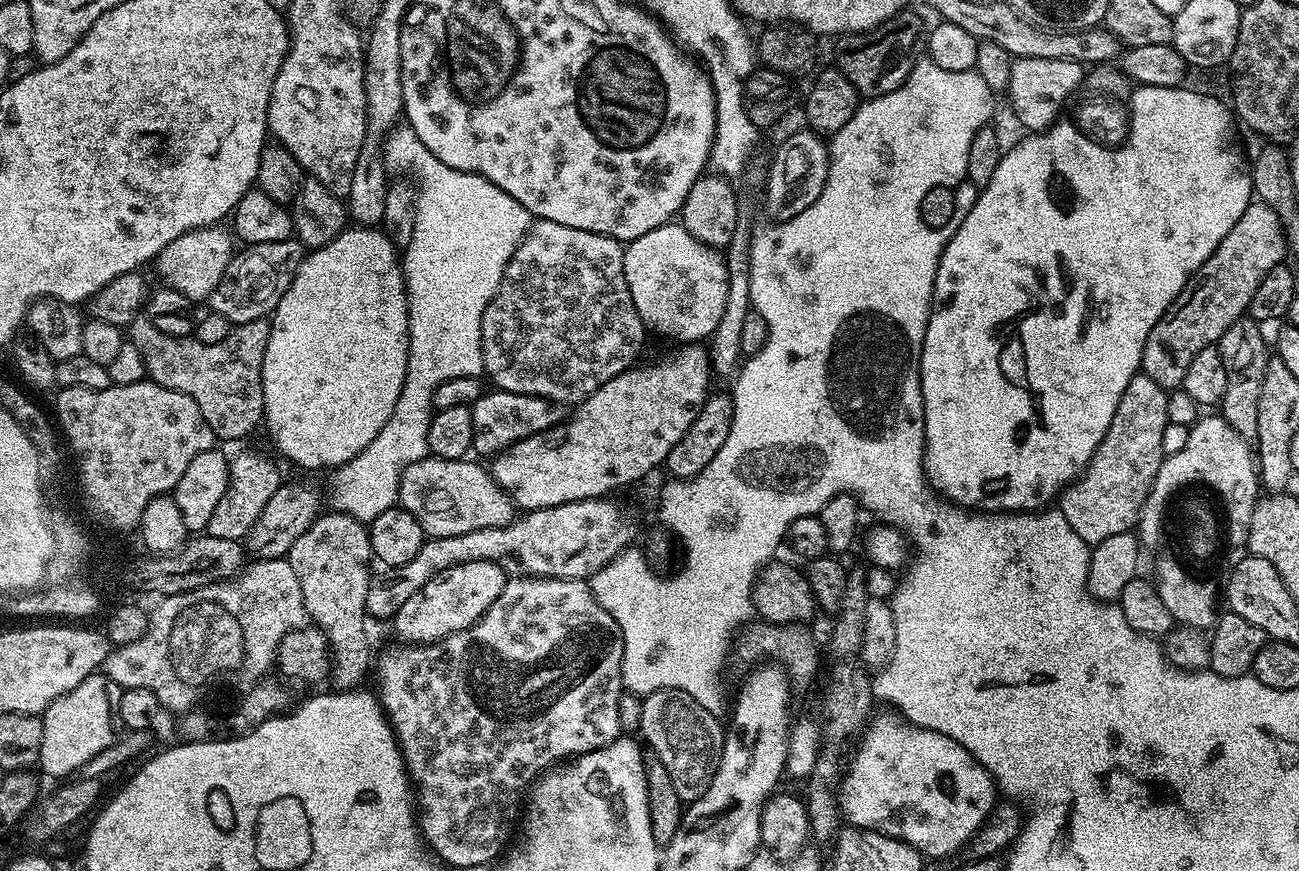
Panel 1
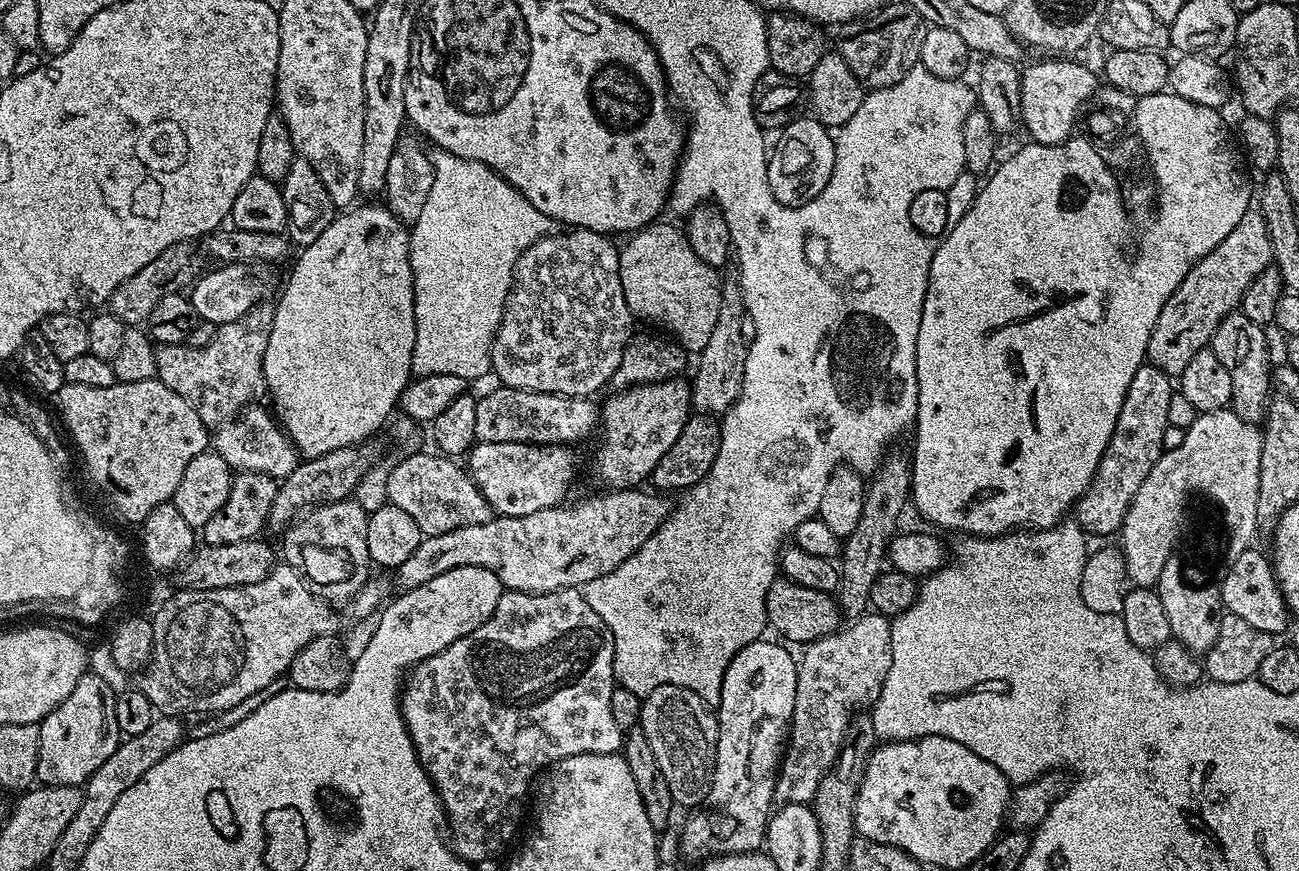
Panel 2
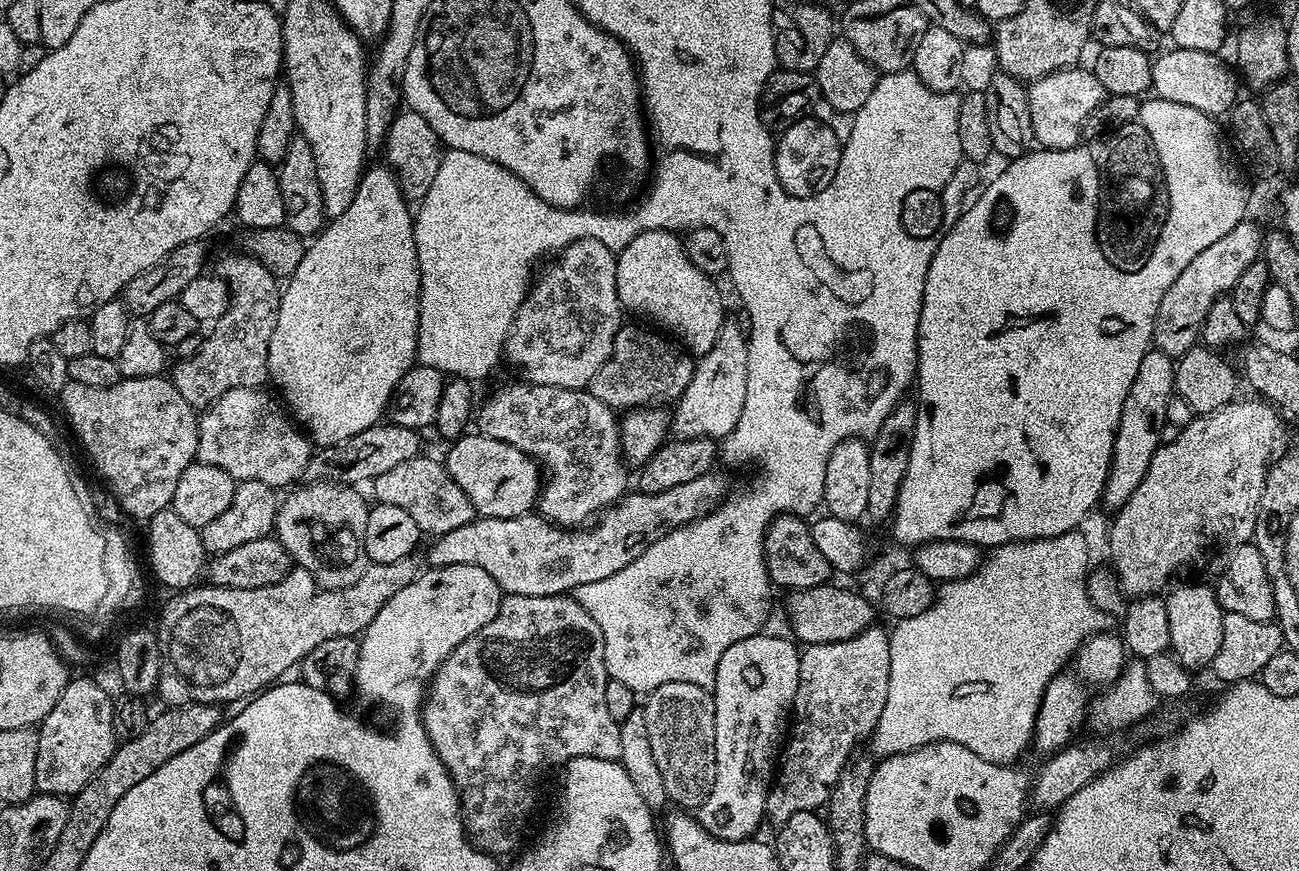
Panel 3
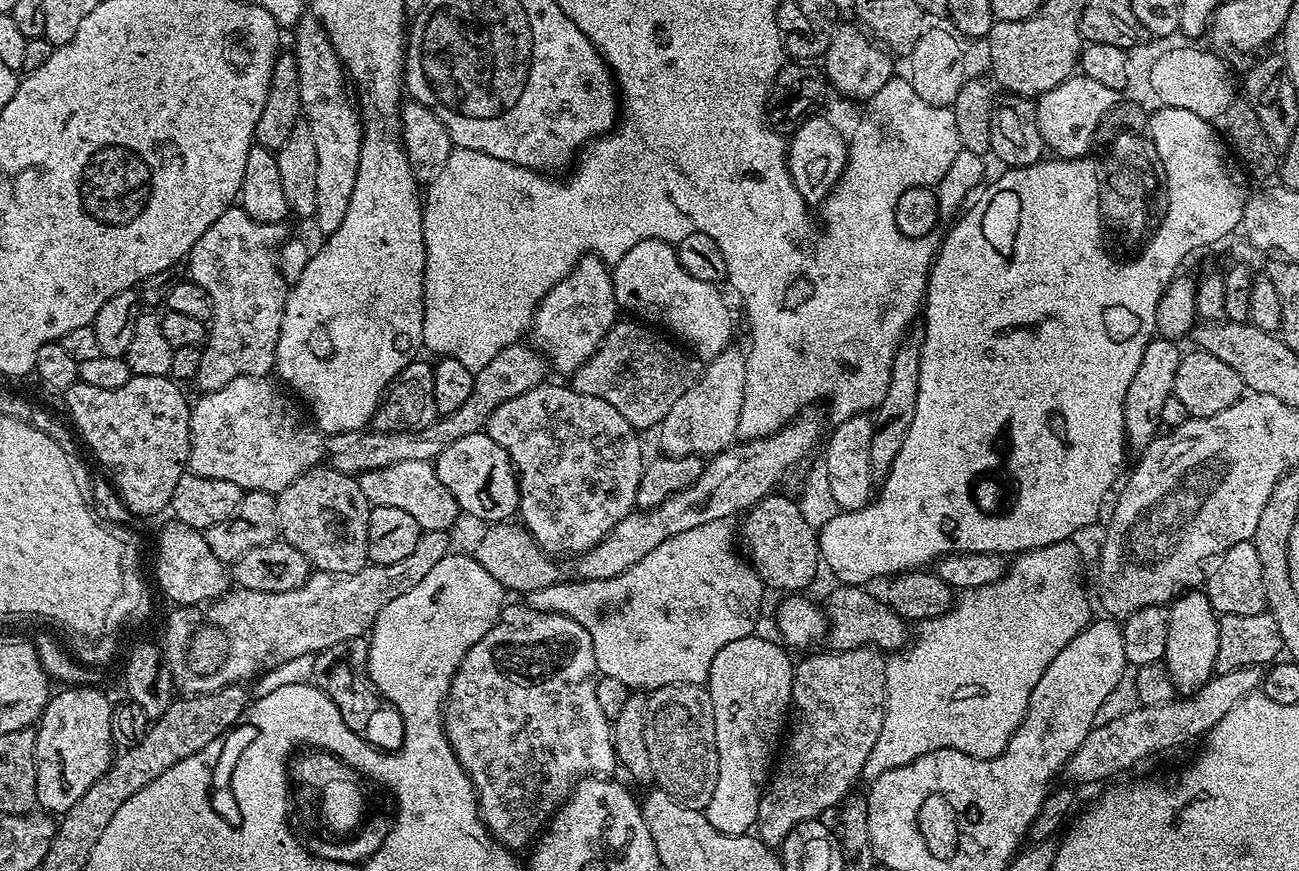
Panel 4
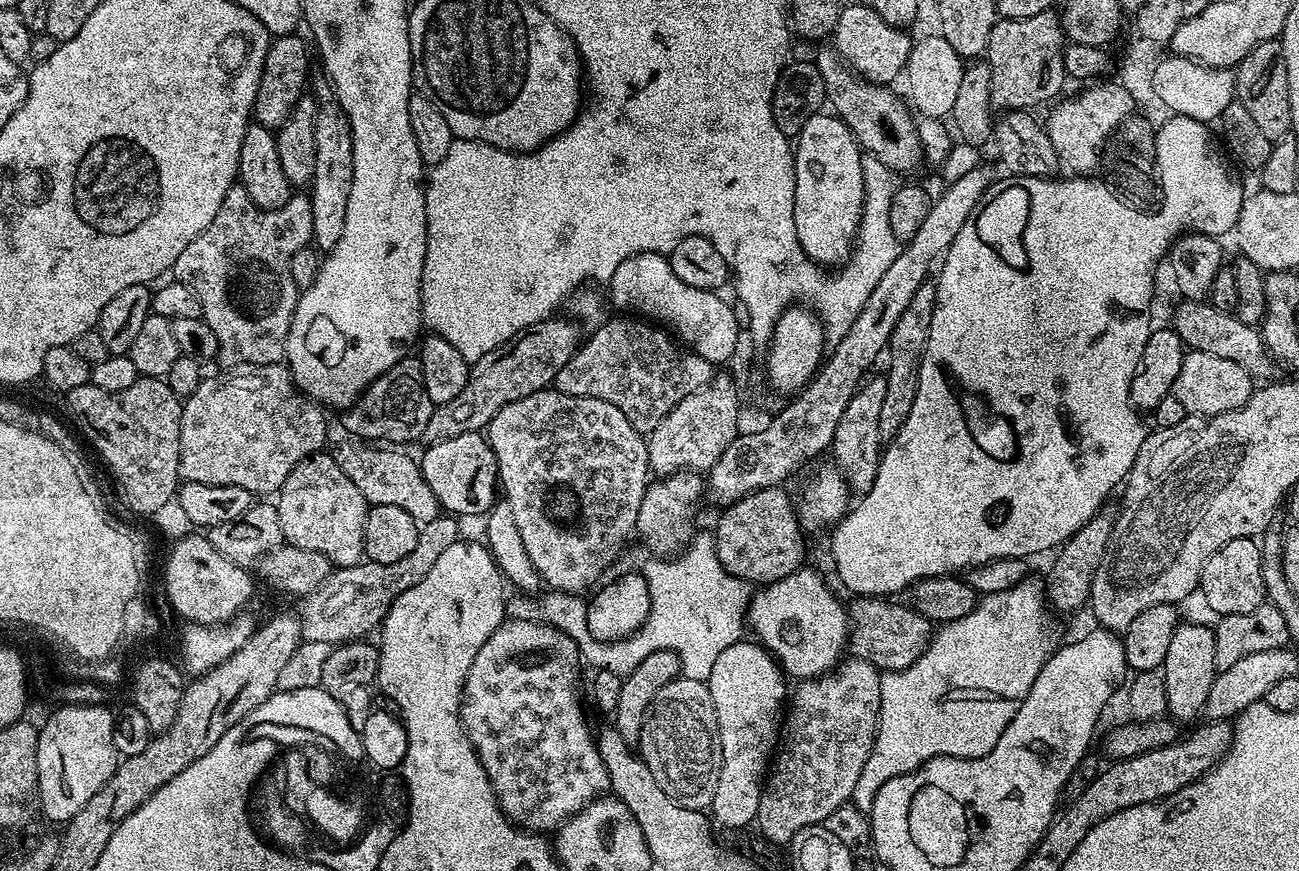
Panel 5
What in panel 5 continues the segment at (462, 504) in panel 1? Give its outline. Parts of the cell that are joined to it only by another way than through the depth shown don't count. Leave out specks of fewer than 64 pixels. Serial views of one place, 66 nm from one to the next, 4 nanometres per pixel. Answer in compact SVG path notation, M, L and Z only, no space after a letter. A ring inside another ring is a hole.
M364 442L352 443L356 444L344 444L340 449L335 449L334 455L346 478L350 478L350 482L354 482L358 490L362 490L369 505L399 506L421 526L441 515L438 498L434 498L434 490L430 490L430 486L426 484L419 463L415 459L411 460L404 450L397 450L392 446L369 446Z

